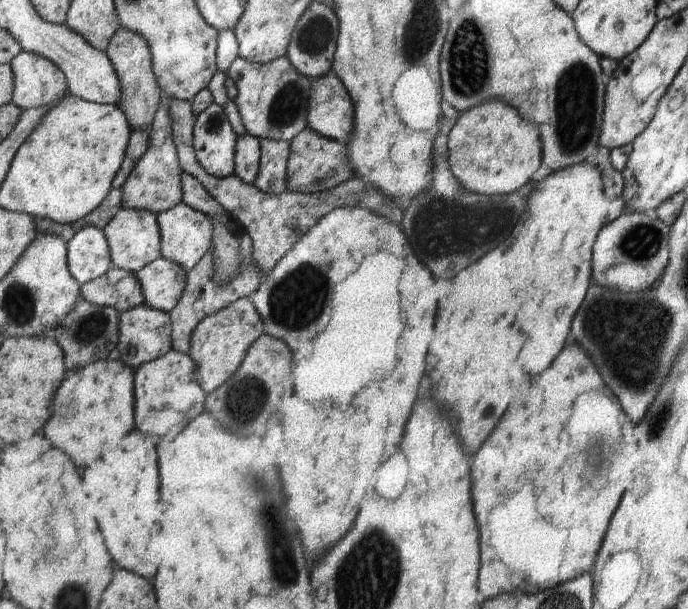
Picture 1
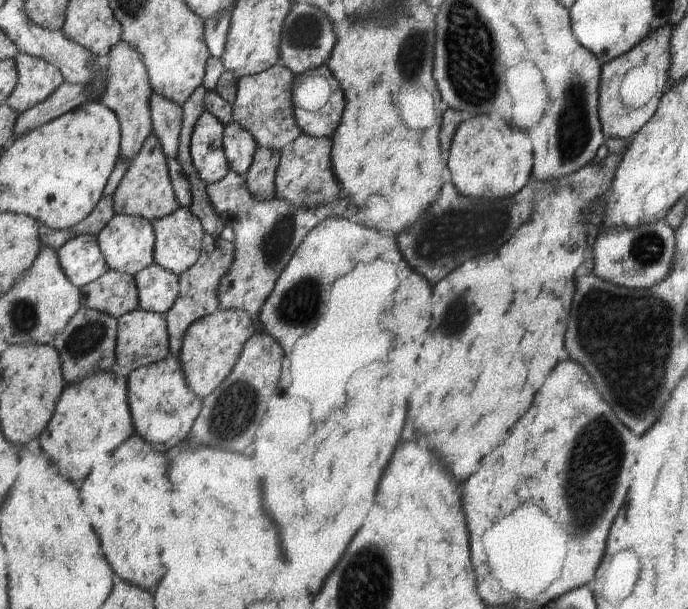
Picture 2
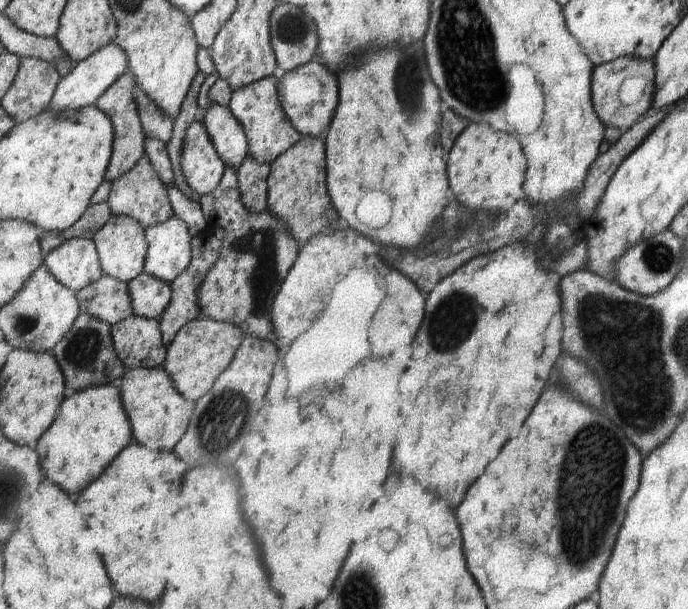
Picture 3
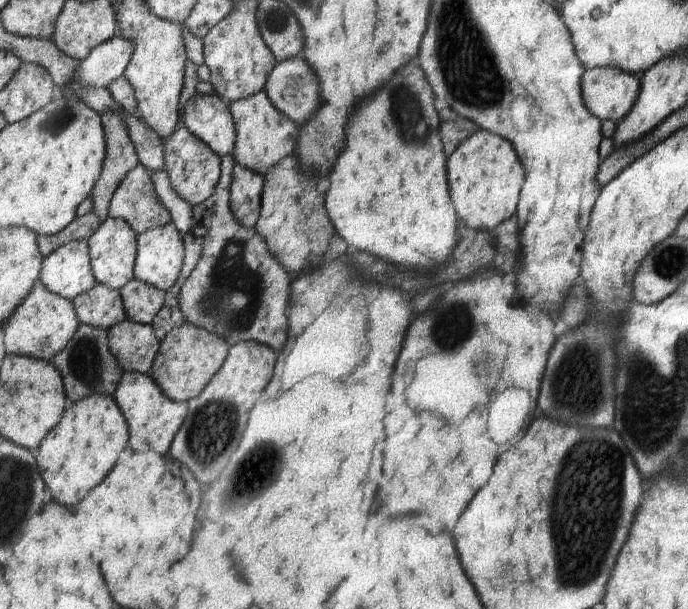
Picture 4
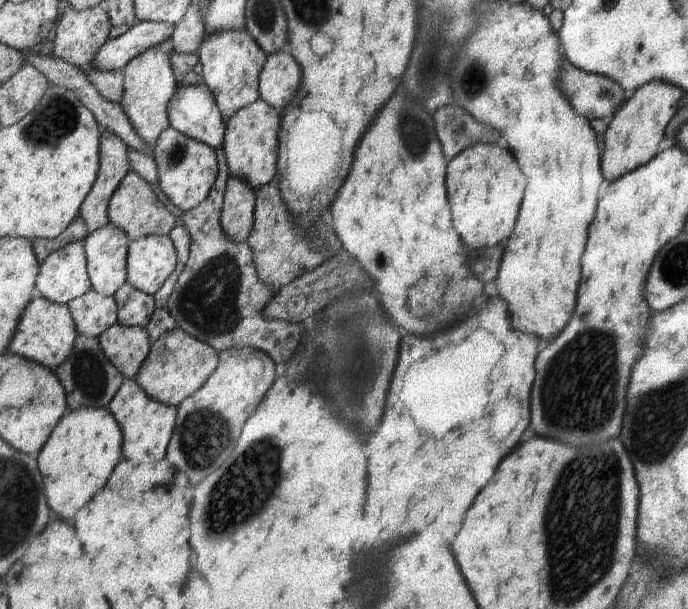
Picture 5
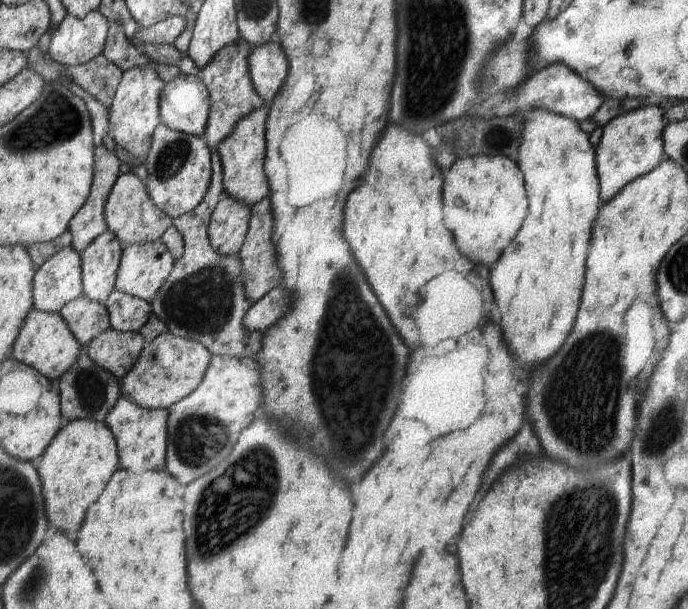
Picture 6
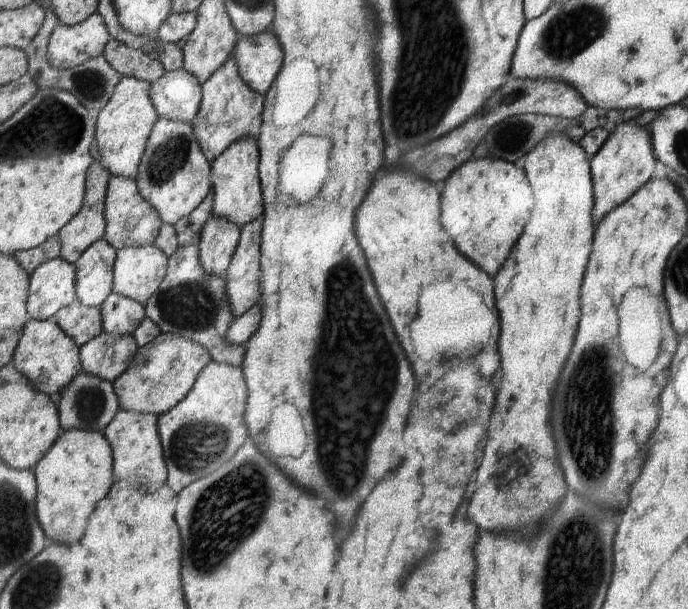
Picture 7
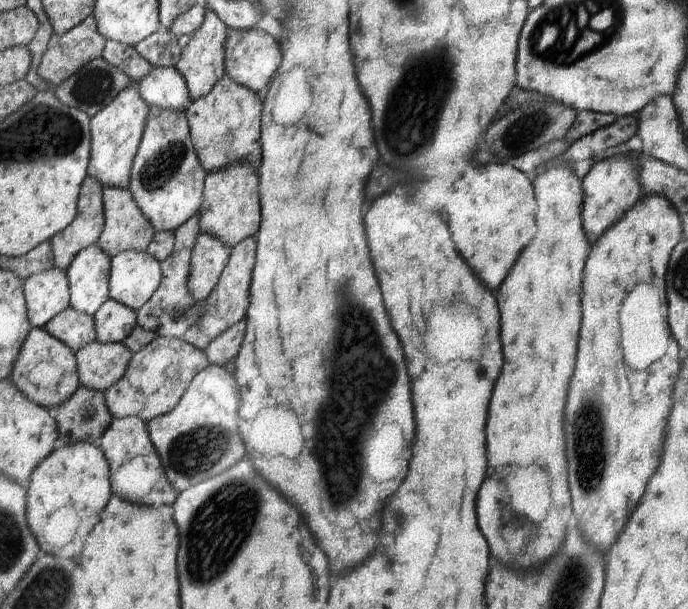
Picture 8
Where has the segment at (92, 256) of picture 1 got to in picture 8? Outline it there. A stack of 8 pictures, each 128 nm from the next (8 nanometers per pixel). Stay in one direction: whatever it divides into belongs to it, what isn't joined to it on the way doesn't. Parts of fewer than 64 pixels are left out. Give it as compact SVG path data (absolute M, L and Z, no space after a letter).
M53 267L24 280L28 315L35 328L47 326L70 307L71 285L66 270Z

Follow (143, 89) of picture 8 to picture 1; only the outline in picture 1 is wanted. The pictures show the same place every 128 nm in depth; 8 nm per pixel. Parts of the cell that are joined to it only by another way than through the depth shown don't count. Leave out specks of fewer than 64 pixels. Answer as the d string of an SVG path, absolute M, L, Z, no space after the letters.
M250 134L238 137L235 172L246 183L254 184L259 176L259 166L261 166L261 139Z

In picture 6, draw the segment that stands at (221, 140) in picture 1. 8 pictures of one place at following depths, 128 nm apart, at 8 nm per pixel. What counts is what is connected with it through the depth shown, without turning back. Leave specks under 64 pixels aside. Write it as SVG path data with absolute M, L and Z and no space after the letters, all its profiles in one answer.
M165 124L160 125L158 130L154 133L152 150L142 170L145 184L156 206L161 207L162 210L174 220L189 212L195 211L195 208L198 208L203 203L207 192L210 190L214 174L212 164L213 156L212 148L207 145L203 137L197 137L183 133L182 131L175 131Z

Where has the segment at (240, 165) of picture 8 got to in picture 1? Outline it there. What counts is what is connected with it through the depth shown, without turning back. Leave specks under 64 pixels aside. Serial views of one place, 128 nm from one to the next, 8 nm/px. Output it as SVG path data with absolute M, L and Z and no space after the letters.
M287 55L269 64L237 58L231 64L227 76L238 84L239 96L235 101L243 118L243 124L250 135L259 139L291 142L309 127L307 116L309 116L314 81L307 75L301 74L291 64L291 59L287 58Z

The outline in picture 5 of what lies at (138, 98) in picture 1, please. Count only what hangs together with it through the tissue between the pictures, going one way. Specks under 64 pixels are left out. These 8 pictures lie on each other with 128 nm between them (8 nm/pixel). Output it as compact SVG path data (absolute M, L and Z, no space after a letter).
M110 130L102 131L98 180L82 204L80 218L87 223L87 236L110 223L110 200L131 170L127 143Z

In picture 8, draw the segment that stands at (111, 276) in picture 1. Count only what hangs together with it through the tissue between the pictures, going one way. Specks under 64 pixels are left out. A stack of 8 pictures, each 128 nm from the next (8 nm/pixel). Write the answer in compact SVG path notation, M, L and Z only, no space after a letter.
M71 307L44 327L45 330L54 334L55 338L66 342L76 355L79 350L95 342L98 334L98 330L95 328L95 317L83 314L83 312Z

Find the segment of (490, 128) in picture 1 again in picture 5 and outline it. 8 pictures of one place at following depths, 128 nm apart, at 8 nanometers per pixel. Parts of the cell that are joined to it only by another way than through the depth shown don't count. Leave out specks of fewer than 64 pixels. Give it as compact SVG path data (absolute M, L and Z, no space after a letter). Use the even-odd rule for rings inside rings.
M477 144L449 162L447 188L451 194L455 230L473 248L507 242L515 230L521 210L527 176L521 172L517 158L497 144ZM489 202L489 204L487 204Z

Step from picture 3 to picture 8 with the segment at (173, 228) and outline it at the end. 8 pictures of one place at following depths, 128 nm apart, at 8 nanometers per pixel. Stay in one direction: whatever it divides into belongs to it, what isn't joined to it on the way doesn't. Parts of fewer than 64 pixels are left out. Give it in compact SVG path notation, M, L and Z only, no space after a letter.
M127 251L111 260L110 298L138 311L162 285L162 262L147 251Z

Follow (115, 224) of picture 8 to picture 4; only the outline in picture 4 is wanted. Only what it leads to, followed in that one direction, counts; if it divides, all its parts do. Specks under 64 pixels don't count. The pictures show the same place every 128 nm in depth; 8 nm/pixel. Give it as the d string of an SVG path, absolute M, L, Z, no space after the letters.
M139 163L131 174L127 174L110 206L110 217L130 222L137 234L172 223L171 212L159 199L149 172L143 163Z

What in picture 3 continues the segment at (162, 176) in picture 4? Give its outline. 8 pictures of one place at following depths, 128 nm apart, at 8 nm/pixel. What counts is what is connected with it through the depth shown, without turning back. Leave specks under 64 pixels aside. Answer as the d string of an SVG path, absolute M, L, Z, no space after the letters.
M176 184L167 186L167 190L169 190L169 200L171 200L171 206L173 206L173 212L175 212L174 216L179 216L187 224L191 236L195 237L200 234L205 225L200 202L195 202L189 196L185 196Z

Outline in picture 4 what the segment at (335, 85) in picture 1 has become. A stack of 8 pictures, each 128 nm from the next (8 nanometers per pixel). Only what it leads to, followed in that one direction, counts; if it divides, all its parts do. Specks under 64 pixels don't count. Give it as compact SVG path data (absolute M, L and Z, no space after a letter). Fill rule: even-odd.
M303 56L291 58L271 72L266 84L271 102L302 128L321 108L321 84L310 63ZM289 80L297 80L299 88L289 88Z

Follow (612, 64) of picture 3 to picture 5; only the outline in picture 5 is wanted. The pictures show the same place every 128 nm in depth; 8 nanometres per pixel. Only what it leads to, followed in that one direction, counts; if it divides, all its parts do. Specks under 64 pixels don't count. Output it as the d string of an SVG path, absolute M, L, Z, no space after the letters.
M565 53L563 56L565 60L559 82L563 94L566 94L575 108L579 108L579 114L583 114L587 120L607 120L626 97L621 86L603 76L579 70L570 64Z

